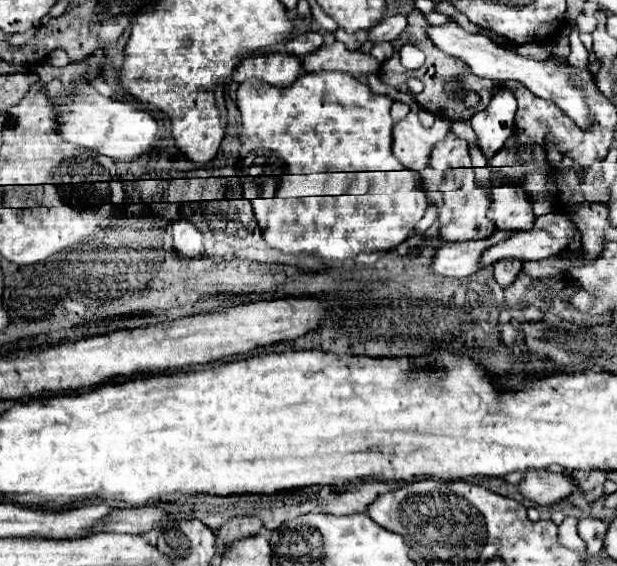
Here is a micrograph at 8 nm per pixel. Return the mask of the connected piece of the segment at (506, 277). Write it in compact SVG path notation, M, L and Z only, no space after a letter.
M500 259L498 263L494 263L494 279L498 281L500 287L508 287L516 281L520 269L522 269L522 261L518 261L518 259Z

